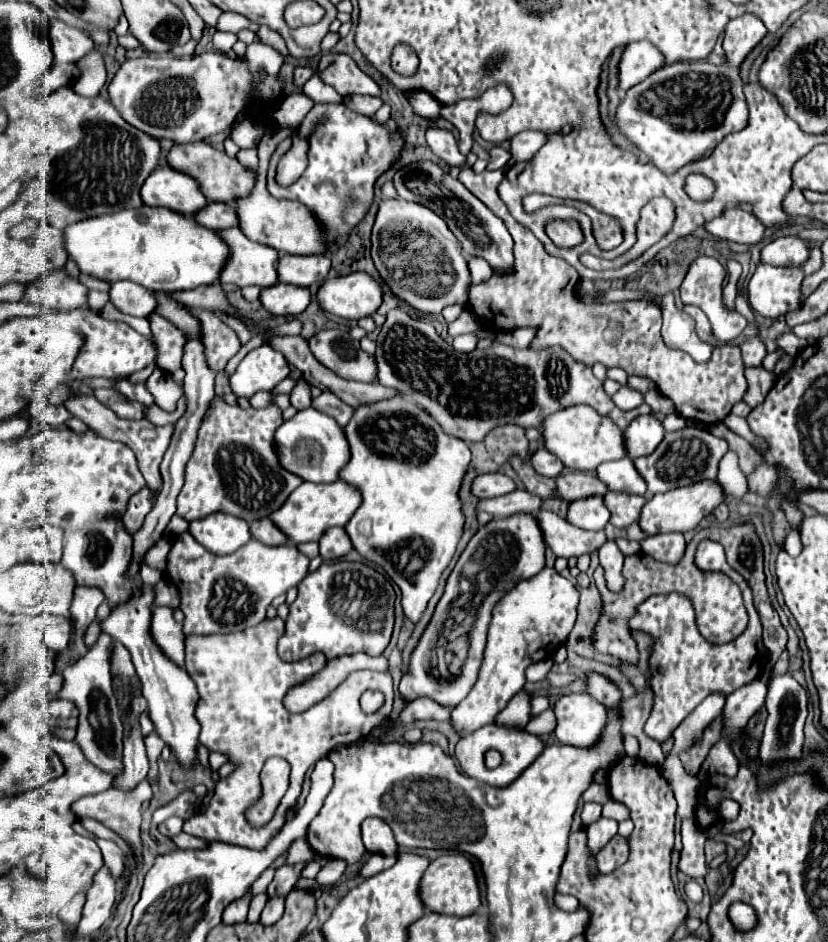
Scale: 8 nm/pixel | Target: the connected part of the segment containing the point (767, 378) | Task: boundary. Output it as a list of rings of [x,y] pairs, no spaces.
[[[761,366],[761,368],[755,368],[755,370],[745,370],[745,378],[747,378],[747,392],[743,396],[743,402],[749,404],[751,408],[755,408],[765,400],[767,392],[771,390],[771,386],[775,382],[775,376],[769,374]]]

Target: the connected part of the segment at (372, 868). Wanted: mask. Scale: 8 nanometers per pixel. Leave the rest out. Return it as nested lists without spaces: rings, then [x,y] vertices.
[[[375,854],[375,856],[371,856],[371,858],[367,860],[367,864],[359,870],[359,874],[367,878],[367,876],[373,876],[373,874],[377,874],[377,872],[383,872],[383,870],[391,868],[395,862],[397,862],[397,858],[393,858],[393,856]]]

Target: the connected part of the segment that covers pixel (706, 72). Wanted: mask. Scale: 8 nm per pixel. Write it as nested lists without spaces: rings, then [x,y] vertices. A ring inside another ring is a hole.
[[[743,14],[731,20],[725,28],[723,48],[727,62],[723,66],[711,66],[709,62],[675,62],[661,66],[627,90],[625,100],[615,112],[617,128],[651,164],[663,170],[663,174],[675,174],[675,170],[681,170],[687,162],[707,158],[729,132],[747,126],[747,104],[737,68],[765,34],[767,28],[755,14]]]

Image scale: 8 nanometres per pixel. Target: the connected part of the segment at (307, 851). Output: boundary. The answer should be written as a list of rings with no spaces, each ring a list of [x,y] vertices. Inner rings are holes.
[[[303,836],[303,838],[297,838],[297,840],[291,844],[289,854],[287,854],[287,864],[305,862],[305,860],[309,860],[311,856],[315,856],[315,850],[311,850],[311,846],[307,844],[307,836]]]

